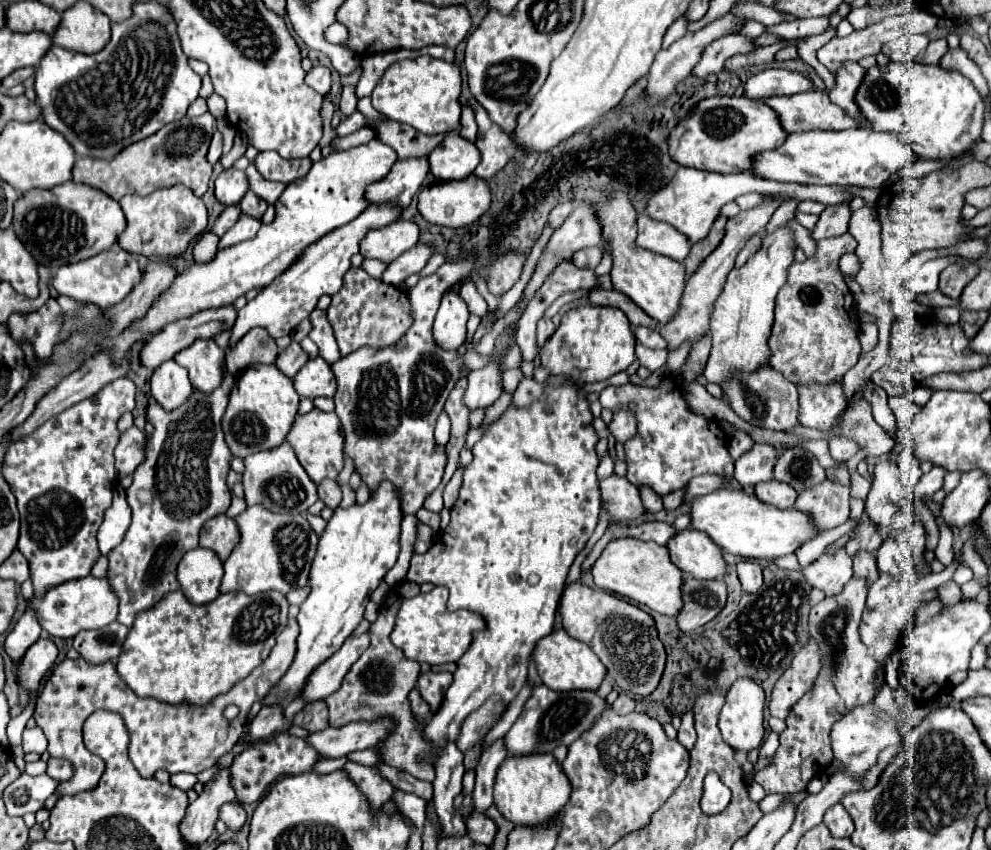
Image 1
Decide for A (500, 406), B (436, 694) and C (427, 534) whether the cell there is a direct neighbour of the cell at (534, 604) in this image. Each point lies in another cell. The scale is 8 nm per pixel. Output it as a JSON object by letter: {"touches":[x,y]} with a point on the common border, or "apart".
{"A":{"touches":[501,415]},"B":{"touches":[444,692]},"C":{"touches":[429,547]}}

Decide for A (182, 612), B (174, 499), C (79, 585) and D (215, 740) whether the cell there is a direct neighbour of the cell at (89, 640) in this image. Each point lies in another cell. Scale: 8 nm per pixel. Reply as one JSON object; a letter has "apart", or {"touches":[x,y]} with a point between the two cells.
{"A":{"touches":[121,645]},"B":{"touches":[123,624]},"C":{"touches":[94,628]},"D":{"touches":[96,663]}}

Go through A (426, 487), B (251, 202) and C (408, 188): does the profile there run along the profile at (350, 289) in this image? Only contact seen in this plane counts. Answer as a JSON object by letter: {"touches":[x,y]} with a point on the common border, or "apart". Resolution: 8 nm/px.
{"A":{"touches":[393,343]},"B":"apart","C":"apart"}

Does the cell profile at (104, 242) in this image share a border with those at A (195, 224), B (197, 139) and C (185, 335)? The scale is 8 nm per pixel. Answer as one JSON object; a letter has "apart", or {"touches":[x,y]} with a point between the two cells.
{"A":{"touches":[125,221]},"B":{"touches":[96,189]},"C":"apart"}

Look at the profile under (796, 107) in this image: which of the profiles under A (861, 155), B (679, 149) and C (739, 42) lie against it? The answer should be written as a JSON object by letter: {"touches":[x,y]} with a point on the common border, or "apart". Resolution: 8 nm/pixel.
{"A":{"touches":[824,130]},"B":{"touches":[778,116]},"C":"apart"}

